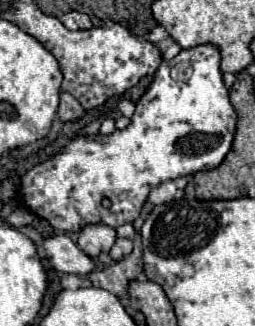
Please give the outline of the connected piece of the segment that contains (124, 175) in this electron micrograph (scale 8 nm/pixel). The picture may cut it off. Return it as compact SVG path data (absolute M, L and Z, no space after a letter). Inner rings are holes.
M204 43L180 51L180 55L176 55L172 61L162 61L150 89L136 103L132 123L124 131L114 131L108 137L78 137L70 141L70 145L62 153L30 169L22 177L20 187L24 205L32 209L36 215L44 217L54 229L78 233L88 223L106 223L116 229L124 223L132 223L140 215L140 209L150 189L154 189L156 185L182 175L192 175L204 169L218 167L230 151L236 131L236 111L230 103L228 89L224 87L220 59L220 49L212 43ZM182 61L192 65L192 75L186 81L174 81L170 77L170 69ZM102 199L110 199L108 209L100 207Z

